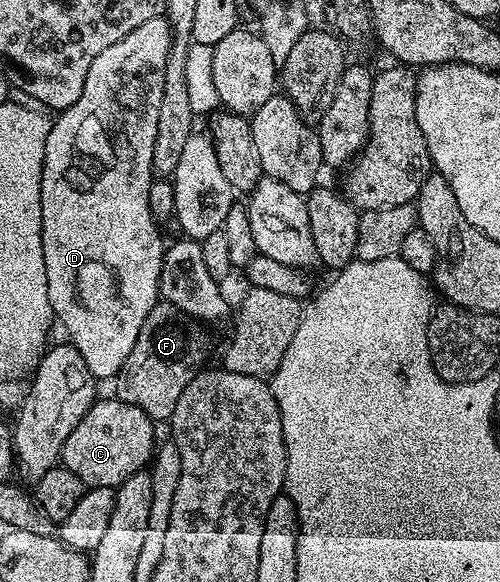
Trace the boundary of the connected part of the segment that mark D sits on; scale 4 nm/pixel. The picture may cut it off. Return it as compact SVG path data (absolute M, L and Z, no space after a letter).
M158 17L151 21L143 21L139 29L131 29L123 41L115 41L115 45L107 45L95 61L91 61L91 69L87 69L87 81L83 81L83 93L79 93L79 101L67 110L60 112L52 120L47 133L47 145L43 153L43 177L41 178L41 212L43 213L43 265L47 269L47 297L51 301L54 320L66 331L68 342L79 349L83 361L87 361L87 369L91 369L93 378L98 381L112 380L119 373L123 361L127 361L127 353L135 345L135 337L139 337L139 329L143 329L143 321L147 321L147 313L159 302L159 273L163 265L163 257L167 246L161 240L158 224L151 217L151 205L147 205L149 186L155 178L153 170L153 153L155 151L155 133L159 130L159 101L163 101L163 73L167 69L167 57L171 49L173 30L169 27L168 18Z

